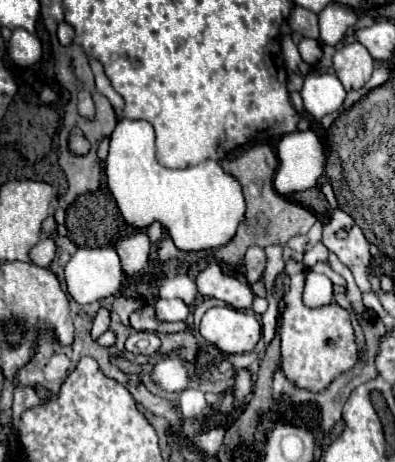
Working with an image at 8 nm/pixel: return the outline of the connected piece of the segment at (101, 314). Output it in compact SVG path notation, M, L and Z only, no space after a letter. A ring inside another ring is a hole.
M100 308L98 310L98 314L96 314L96 318L94 318L94 326L92 326L92 338L96 340L102 332L106 332L108 330L108 324L110 324L110 314L108 314L108 310L104 310L104 308Z

